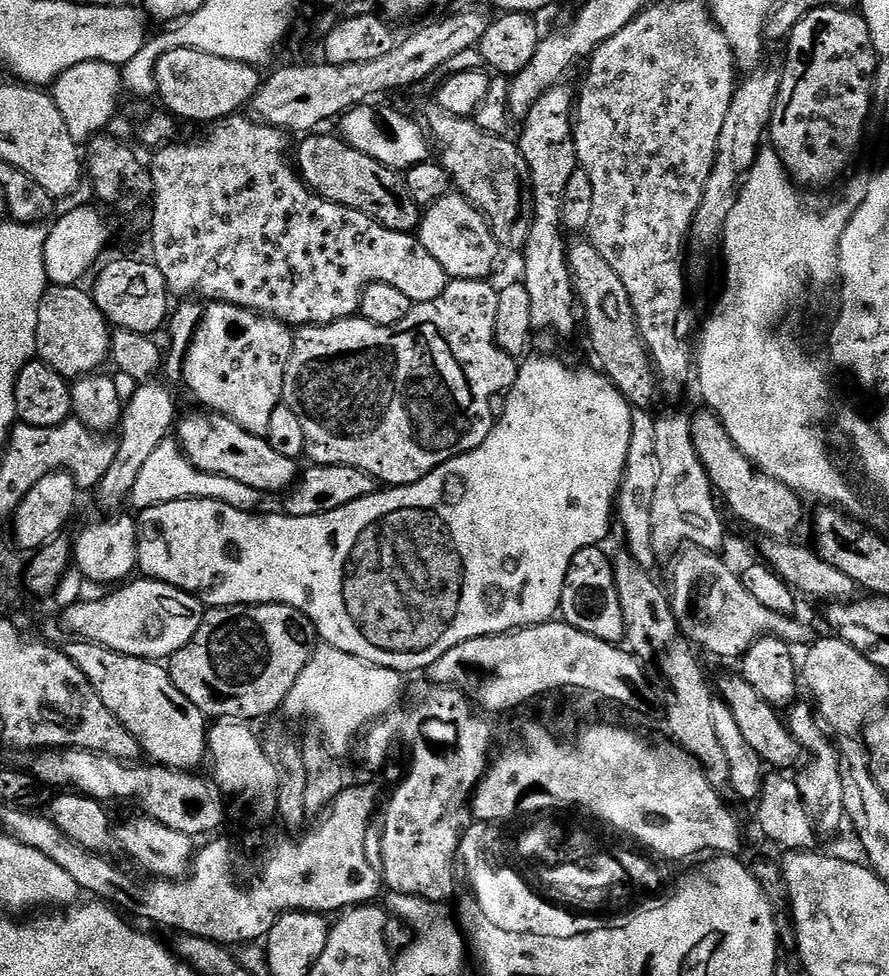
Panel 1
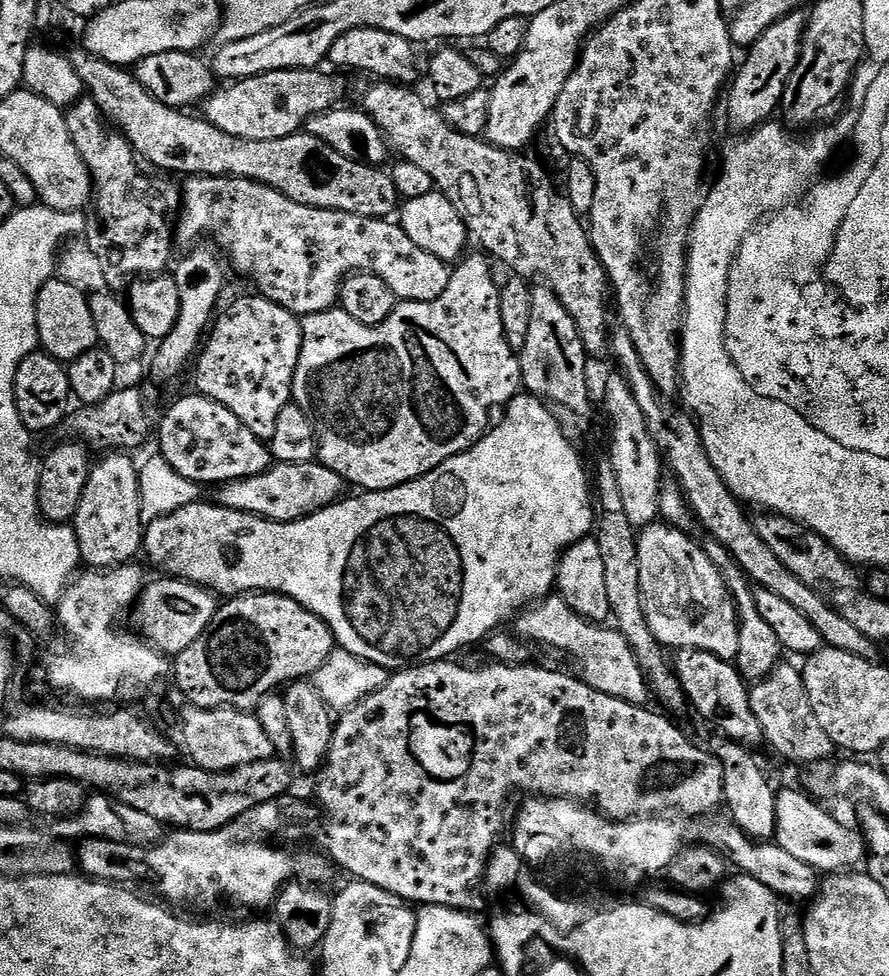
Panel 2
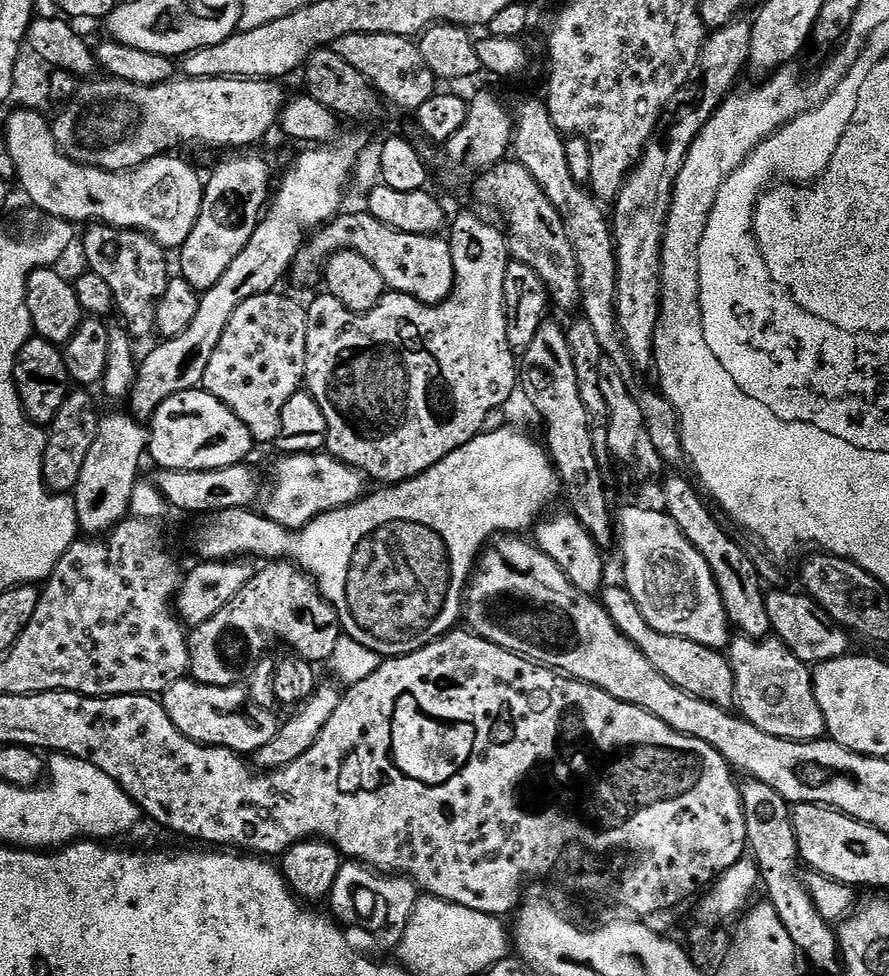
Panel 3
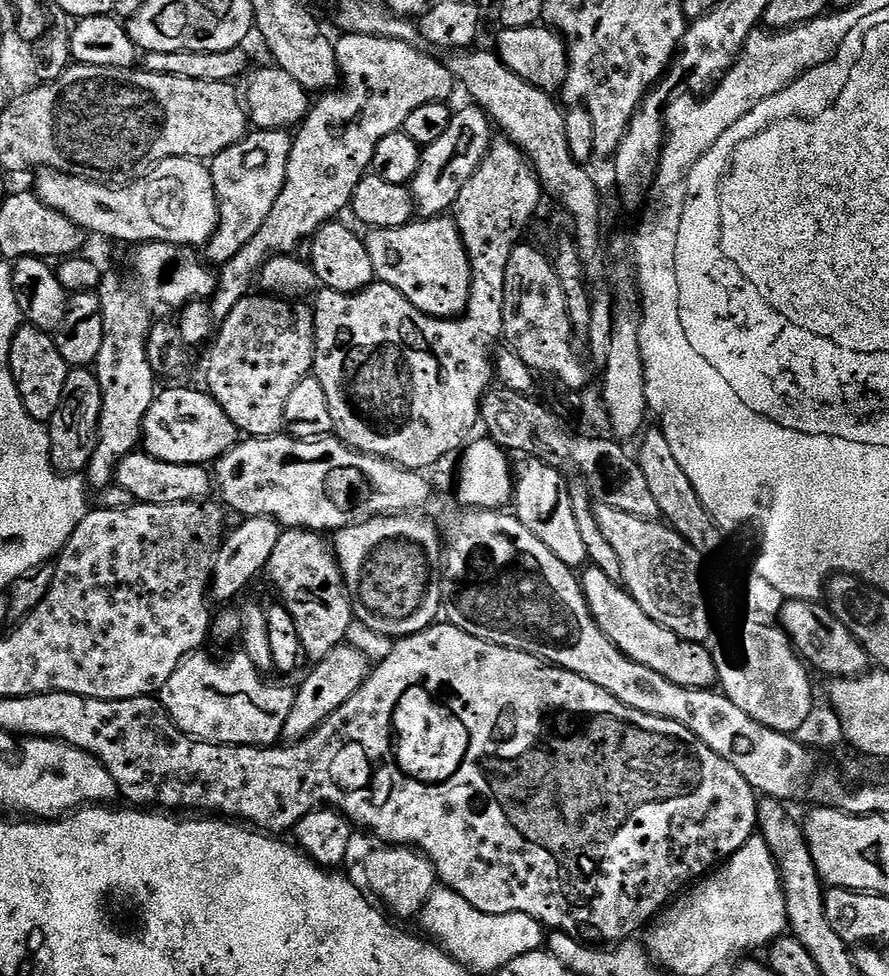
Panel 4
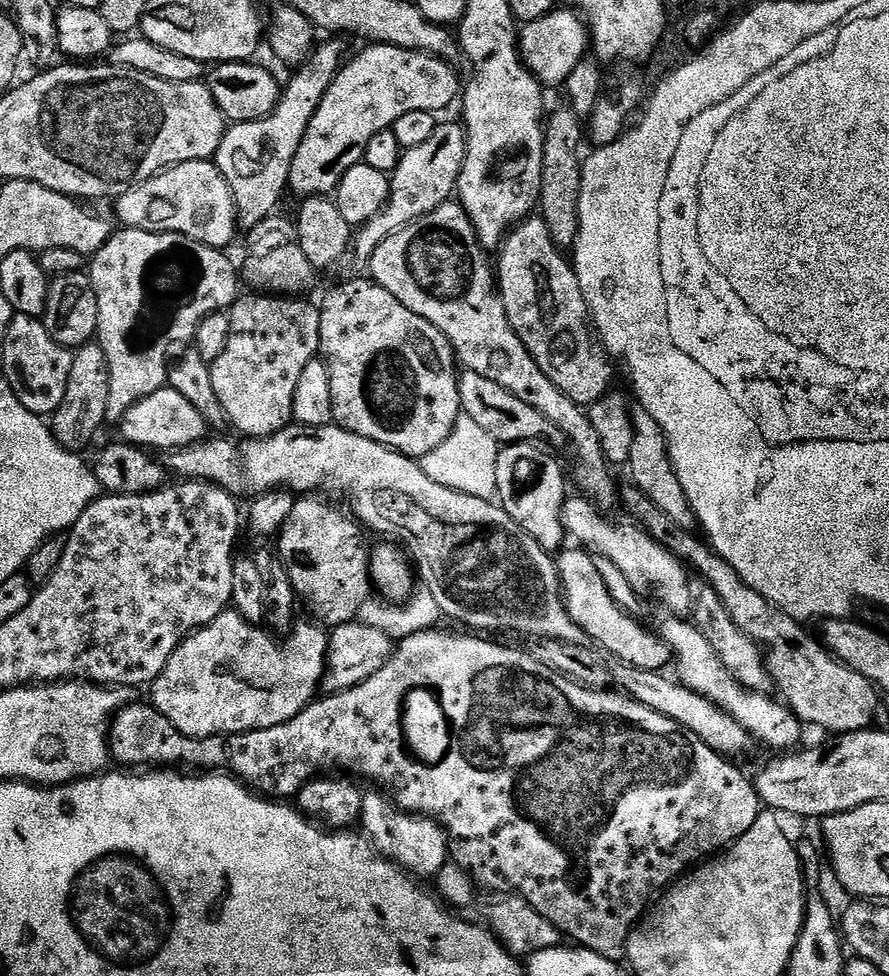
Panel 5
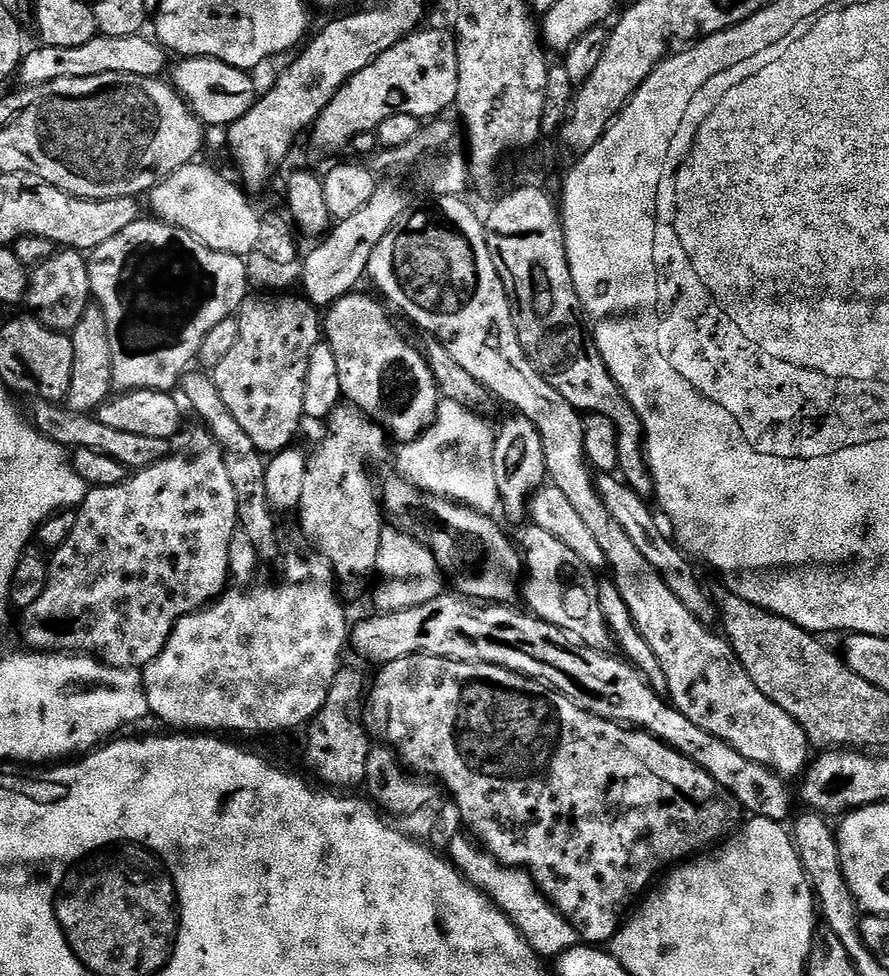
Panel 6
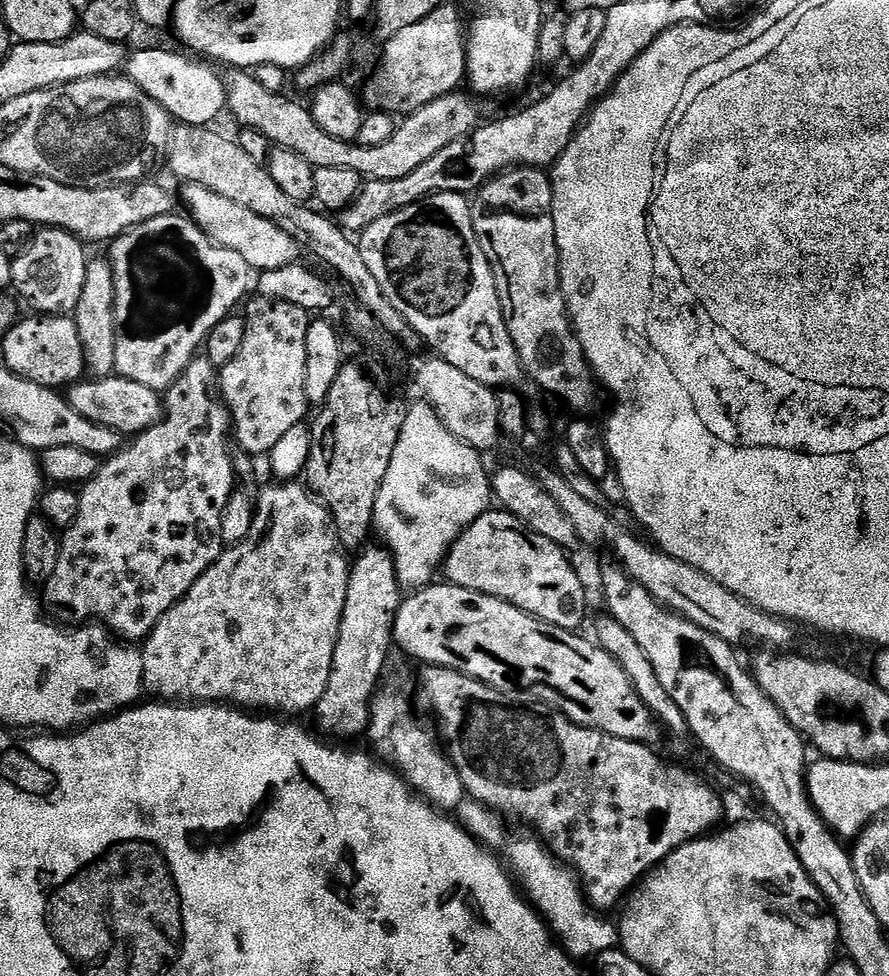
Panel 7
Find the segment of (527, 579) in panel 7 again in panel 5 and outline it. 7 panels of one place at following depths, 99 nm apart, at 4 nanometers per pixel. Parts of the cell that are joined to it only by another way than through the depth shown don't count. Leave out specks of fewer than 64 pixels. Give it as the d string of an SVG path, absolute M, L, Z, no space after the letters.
M580 546L570 548L559 553L556 568L560 571L560 591L564 594L566 610L572 621L583 628L585 637L601 644L610 655L617 656L619 663L629 664L631 668L660 672L667 664L669 667L671 650L655 631L647 632L635 615L623 612L618 602L610 598L610 590L606 590L606 582L602 582L602 574L598 574L593 553Z

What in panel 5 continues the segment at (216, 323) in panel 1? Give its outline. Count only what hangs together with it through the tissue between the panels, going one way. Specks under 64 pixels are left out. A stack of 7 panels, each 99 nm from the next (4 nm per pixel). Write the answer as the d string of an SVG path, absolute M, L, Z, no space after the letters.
M241 295L228 312L230 342L211 365L214 391L225 411L227 421L236 426L244 438L263 438L278 434L293 423L294 390L302 378L302 370L317 359L320 351L320 309L308 298L290 296Z

